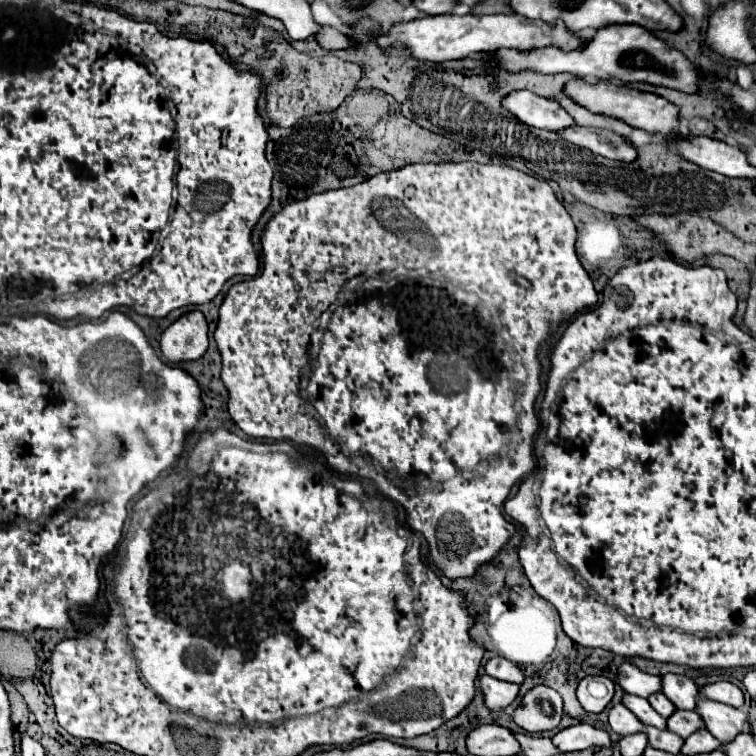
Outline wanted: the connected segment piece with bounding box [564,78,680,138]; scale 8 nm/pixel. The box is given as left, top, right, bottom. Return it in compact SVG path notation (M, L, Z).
M574 78L564 86L564 92L578 104L582 104L584 108L588 108L590 112L598 112L598 114L606 114L606 116L614 116L624 120L626 124L634 126L634 128L642 128L654 134L660 134L664 138L672 138L672 134L680 134L678 126L678 108L674 104L670 104L666 98L650 94L650 92L640 92L634 88L626 88L620 86L616 82L598 82L598 84L590 84L586 80Z

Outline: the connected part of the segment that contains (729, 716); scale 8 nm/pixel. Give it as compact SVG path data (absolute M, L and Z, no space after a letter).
M702 696L696 700L696 714L700 714L706 728L720 742L730 742L736 734L744 730L746 724L746 712L742 708L720 704Z

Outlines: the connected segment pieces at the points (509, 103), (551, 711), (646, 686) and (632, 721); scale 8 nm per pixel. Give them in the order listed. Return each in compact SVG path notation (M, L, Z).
M514 90L506 94L504 108L512 112L520 122L534 128L560 130L574 124L574 120L558 102L542 98L530 90Z
M534 686L522 696L520 706L514 710L514 722L530 734L552 730L562 718L562 698L548 686Z
M628 660L616 672L616 682L624 692L636 694L642 698L648 698L650 694L660 690L660 676L652 676L648 672L642 672L638 666L634 666Z
M616 704L610 708L608 722L610 722L610 728L620 736L628 736L644 730L644 724L624 704Z

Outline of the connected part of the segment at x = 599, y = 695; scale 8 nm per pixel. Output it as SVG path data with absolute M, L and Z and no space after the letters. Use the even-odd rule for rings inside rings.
M588 676L580 680L576 696L584 710L602 712L614 696L614 682L606 676Z

